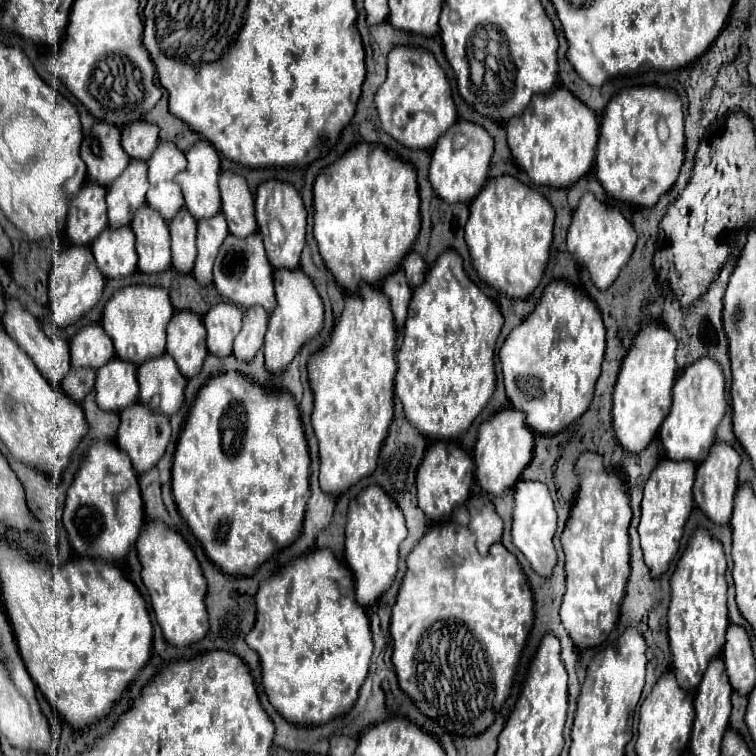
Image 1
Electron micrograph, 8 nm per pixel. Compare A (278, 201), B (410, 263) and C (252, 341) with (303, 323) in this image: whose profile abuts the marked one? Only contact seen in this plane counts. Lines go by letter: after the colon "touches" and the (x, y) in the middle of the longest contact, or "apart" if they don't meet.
A: touches (287, 268)
B: apart
C: touches (266, 330)

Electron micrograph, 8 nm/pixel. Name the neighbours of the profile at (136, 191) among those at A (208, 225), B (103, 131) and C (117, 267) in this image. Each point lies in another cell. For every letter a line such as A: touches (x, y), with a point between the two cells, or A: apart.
A: apart
B: touches (120, 174)
C: touches (118, 226)

